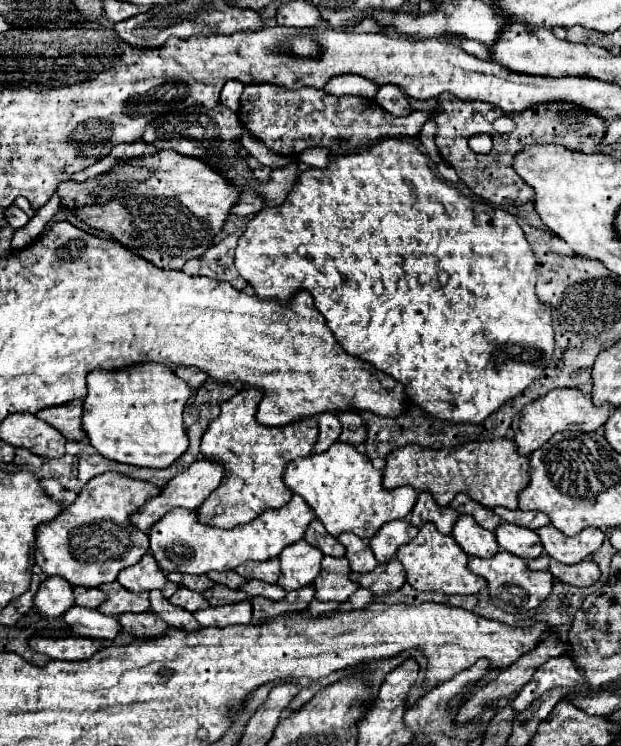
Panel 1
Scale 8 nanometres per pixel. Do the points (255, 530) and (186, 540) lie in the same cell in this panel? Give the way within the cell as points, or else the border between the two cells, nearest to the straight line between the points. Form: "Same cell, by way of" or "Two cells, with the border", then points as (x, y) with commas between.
Same cell, by way of (222, 553)

